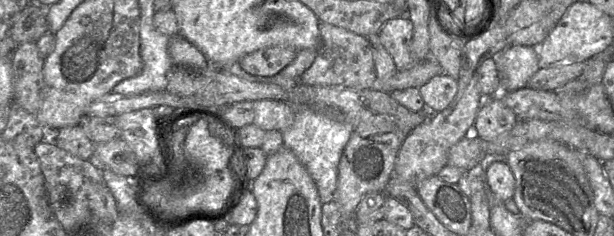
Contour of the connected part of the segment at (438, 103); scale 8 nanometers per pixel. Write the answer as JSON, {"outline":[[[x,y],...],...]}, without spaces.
{"outline":[[[440,74],[419,88],[427,111],[432,113],[446,109],[456,97],[458,82],[447,74]]]}

